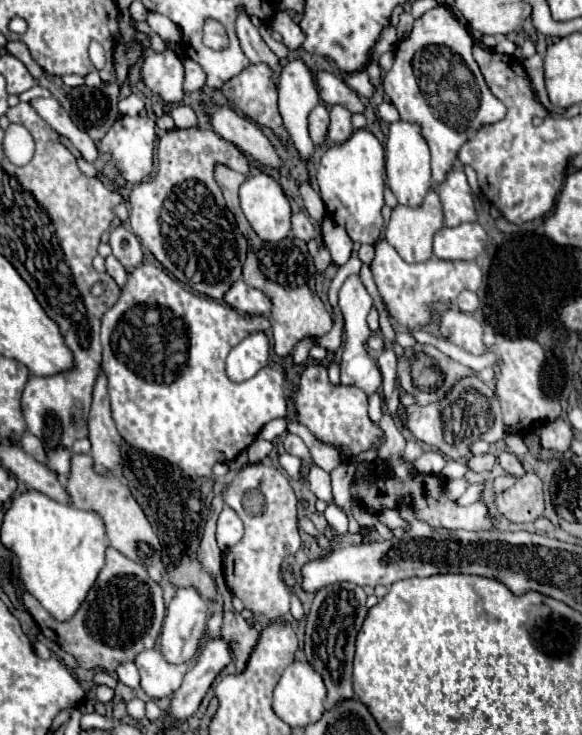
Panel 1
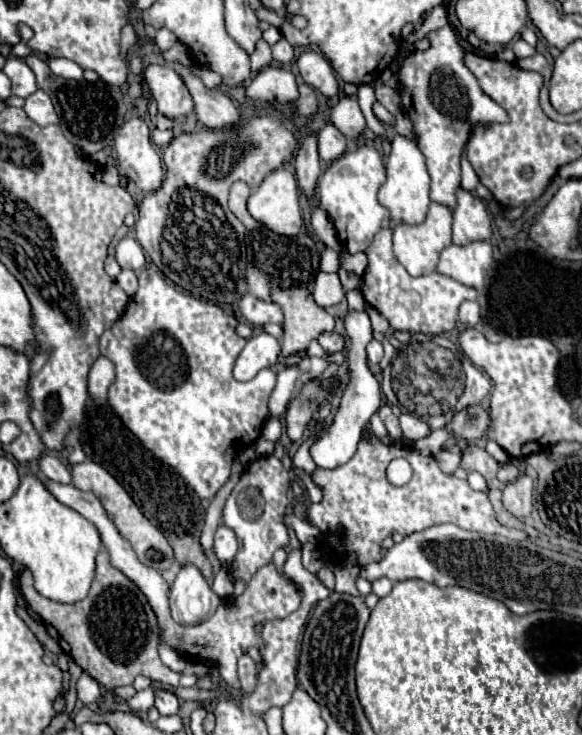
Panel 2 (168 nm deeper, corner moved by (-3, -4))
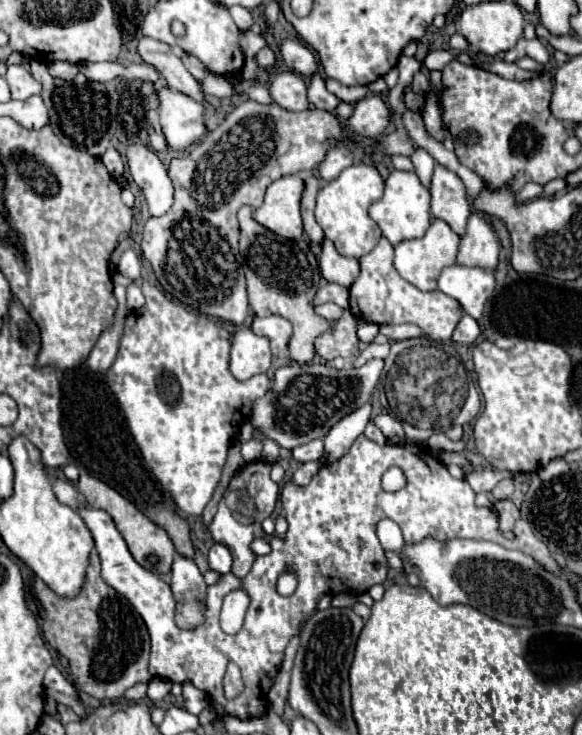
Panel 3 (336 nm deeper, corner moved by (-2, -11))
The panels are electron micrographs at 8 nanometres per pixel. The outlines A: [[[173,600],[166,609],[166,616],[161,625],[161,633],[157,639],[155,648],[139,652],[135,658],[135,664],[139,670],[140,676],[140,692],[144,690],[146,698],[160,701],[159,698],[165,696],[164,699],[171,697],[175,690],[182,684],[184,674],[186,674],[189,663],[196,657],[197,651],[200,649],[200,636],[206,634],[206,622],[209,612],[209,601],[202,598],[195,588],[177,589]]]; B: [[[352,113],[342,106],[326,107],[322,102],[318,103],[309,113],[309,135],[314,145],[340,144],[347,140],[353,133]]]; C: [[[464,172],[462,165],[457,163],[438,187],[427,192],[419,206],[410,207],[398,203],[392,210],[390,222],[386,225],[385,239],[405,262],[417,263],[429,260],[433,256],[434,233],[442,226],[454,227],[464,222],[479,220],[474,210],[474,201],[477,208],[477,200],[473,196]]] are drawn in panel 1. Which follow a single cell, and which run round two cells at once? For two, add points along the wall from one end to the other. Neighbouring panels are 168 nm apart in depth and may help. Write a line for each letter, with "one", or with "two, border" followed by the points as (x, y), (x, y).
A: two, border (155, 646), (166, 661), (188, 665)
B: two, border (329, 107), (329, 123), (326, 131), (327, 141)
C: two, border (434, 188), (441, 204), (443, 223), (445, 225)

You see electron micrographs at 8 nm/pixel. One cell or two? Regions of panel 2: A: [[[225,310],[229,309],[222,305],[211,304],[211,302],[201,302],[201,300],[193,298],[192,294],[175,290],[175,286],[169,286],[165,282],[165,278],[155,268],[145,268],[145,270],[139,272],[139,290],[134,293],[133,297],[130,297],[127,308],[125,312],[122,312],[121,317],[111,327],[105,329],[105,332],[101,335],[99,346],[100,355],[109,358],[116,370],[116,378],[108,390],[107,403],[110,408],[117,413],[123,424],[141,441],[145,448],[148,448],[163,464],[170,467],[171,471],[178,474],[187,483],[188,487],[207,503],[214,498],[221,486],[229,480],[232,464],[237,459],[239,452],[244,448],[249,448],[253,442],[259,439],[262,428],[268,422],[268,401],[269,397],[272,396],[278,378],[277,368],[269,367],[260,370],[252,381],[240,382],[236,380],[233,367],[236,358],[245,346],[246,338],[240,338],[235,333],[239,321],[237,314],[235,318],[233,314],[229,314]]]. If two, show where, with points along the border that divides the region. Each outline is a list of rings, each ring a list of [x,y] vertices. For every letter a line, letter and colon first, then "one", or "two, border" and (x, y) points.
A: one

